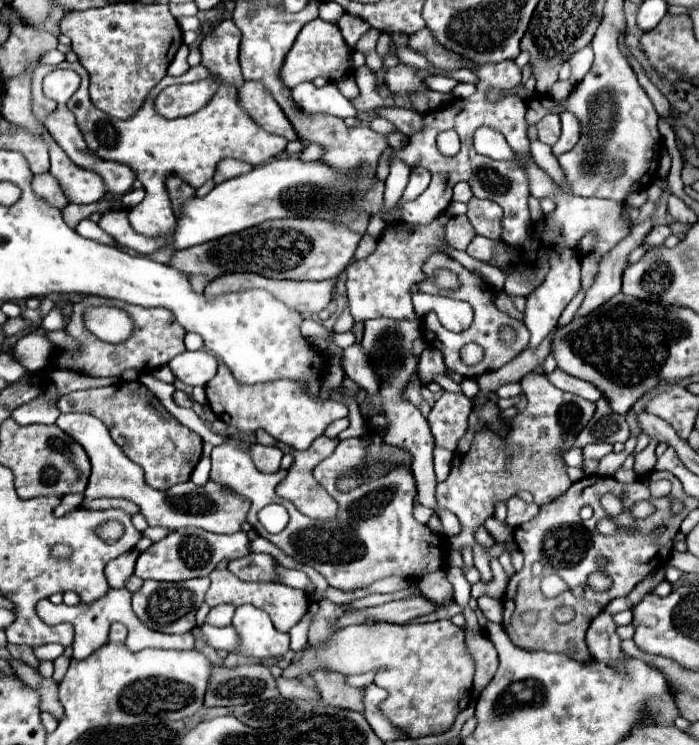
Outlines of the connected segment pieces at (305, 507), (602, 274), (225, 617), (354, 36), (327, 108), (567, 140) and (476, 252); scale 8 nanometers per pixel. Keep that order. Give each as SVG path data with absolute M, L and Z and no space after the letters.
M259 429L259 431L255 431L255 441L261 443L261 445L279 445L279 449L283 449L283 453L291 453L291 455L295 457L295 463L293 463L291 469L287 471L285 479L277 485L279 497L289 499L299 511L303 511L305 515L309 515L309 517L313 517L313 519L331 519L331 517L335 517L337 505L335 505L335 501L327 495L327 491L316 481L313 476L313 467L315 467L321 459L329 457L329 455L334 452L339 443L337 438L329 438L321 435L321 437L317 437L317 439L311 443L309 449L297 451L297 449L291 449L291 447L287 447L287 445L283 445L283 443L277 443L269 433L265 433L263 429Z
M653 219L633 225L631 233L603 257L599 273L595 277L595 283L587 291L575 317L589 315L593 309L599 309L603 305L603 301L609 301L613 295L617 295L621 291L621 275L627 267L627 255L635 247L643 245L643 237L651 231L651 227L653 227Z
M217 605L209 611L209 615L205 617L205 623L213 625L213 627L227 627L227 625L231 625L233 613L235 613L233 605Z
M343 15L339 21L337 21L337 27L341 29L341 35L345 39L345 43L353 49L355 43L359 41L359 37L369 29L369 25L363 25L363 21L359 21L357 17L351 17L351 15Z
M299 83L291 89L291 97L295 105L307 115L323 113L341 119L357 115L357 109L351 105L351 101L345 99L333 83L327 83L321 89L317 89L313 83Z
M561 113L561 137L551 147L553 155L561 155L561 153L573 149L577 139L579 139L579 121L577 121L577 117L573 113Z
M475 237L469 247L467 247L467 253L479 261L489 261L493 257L493 247L495 247L495 241L493 239L487 239L487 237Z

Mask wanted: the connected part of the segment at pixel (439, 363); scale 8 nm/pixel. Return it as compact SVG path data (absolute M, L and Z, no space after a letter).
M427 347L421 357L419 357L419 379L423 385L429 385L433 381L435 375L447 375L451 377L455 383L461 383L463 381L463 375L459 373L453 373L449 371L445 365L443 365L443 355L437 351L437 349L431 349Z

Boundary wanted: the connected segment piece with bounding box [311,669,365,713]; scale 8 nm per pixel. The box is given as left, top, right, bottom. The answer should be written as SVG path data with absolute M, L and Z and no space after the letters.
M317 669L313 671L313 681L323 697L323 703L327 707L339 707L339 709L351 709L351 711L359 711L363 713L365 711L365 703L363 703L363 697L365 697L365 689L361 687L351 687L347 681L345 681L345 675L339 675L339 677L325 677L325 671L323 669Z

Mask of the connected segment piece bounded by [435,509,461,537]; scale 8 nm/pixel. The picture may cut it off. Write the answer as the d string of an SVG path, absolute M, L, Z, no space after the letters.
M435 509L435 511L437 511L437 515L439 515L439 519L441 519L443 527L445 527L445 535L447 535L447 537L453 537L453 535L461 533L461 523L459 523L459 519L457 519L453 513L439 511L439 509Z

